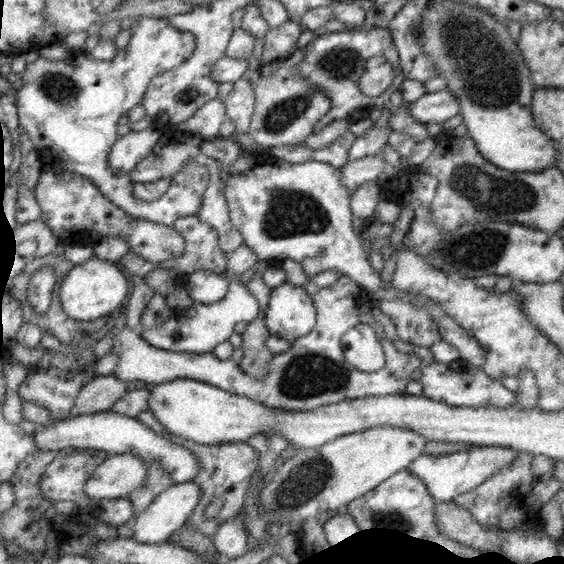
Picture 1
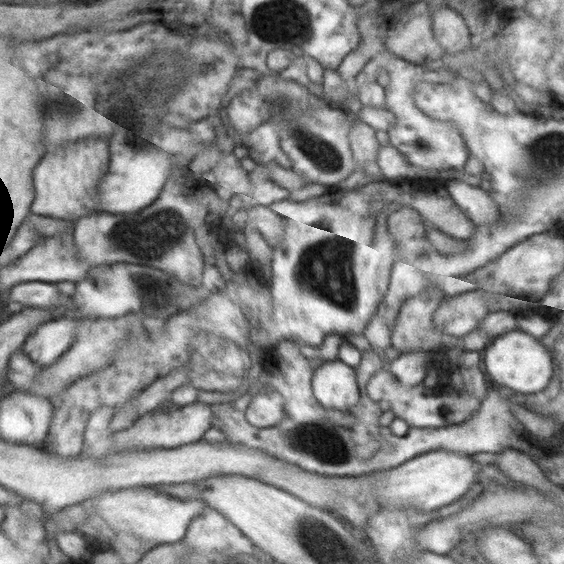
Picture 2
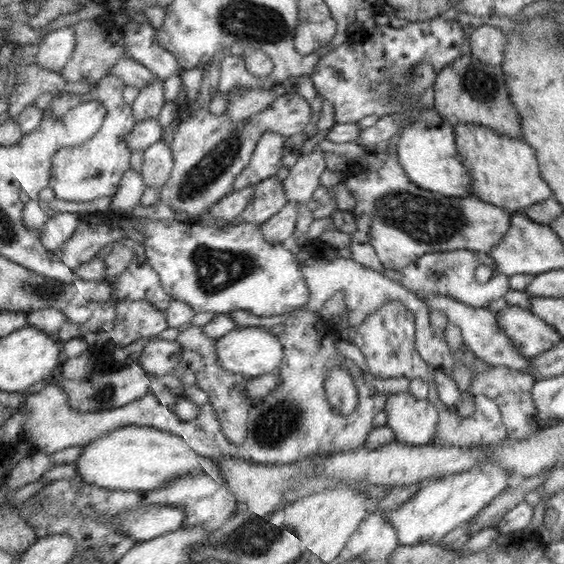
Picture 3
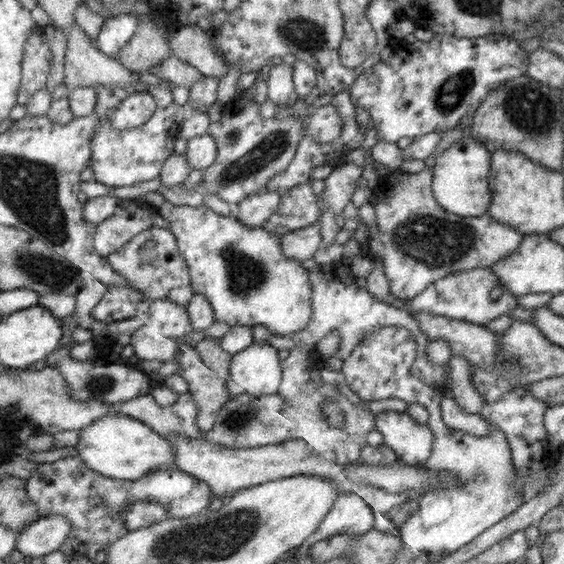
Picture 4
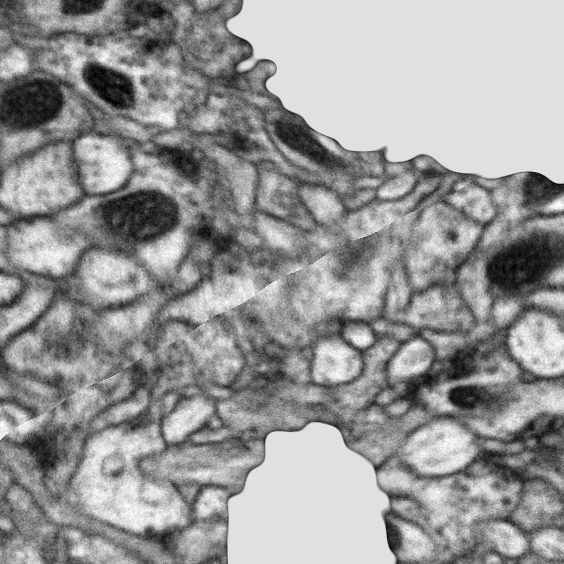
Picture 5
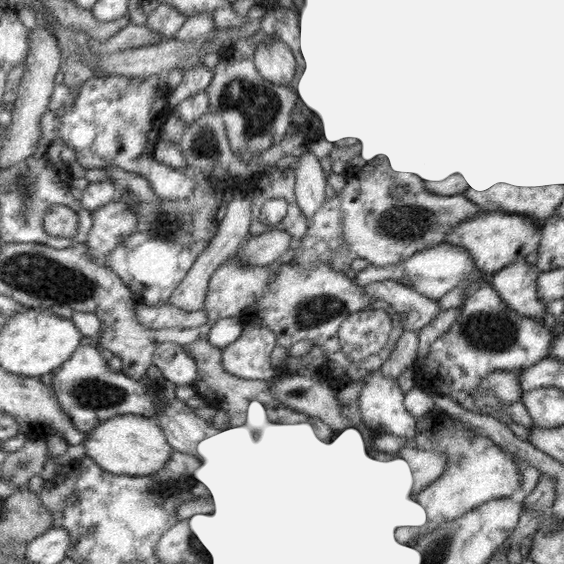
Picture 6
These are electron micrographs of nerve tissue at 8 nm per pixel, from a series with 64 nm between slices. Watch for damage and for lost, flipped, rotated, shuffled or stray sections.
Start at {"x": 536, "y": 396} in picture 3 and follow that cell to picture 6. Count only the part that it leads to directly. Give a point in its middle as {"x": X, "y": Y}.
{"x": 550, "y": 407}

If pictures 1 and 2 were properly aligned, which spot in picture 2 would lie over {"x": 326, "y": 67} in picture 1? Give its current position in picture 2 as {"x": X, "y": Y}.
{"x": 293, "y": 111}

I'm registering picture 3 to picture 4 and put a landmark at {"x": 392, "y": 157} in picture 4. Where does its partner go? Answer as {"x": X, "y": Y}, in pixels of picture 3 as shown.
{"x": 360, "y": 137}

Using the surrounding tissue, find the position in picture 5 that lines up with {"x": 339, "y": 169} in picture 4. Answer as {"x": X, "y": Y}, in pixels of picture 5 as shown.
{"x": 228, "y": 152}

